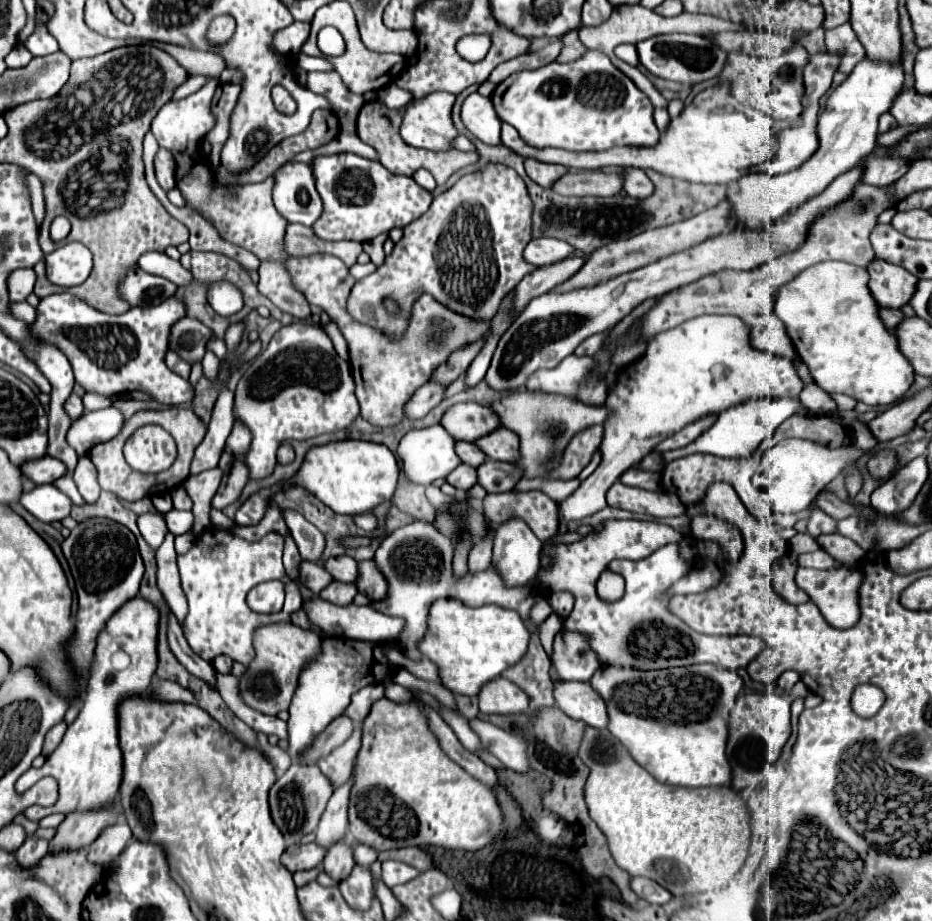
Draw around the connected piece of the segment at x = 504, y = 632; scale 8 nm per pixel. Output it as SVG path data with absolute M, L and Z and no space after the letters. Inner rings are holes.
M437 599L429 609L427 619L427 633L421 641L419 649L425 657L429 657L439 667L439 677L443 685L459 695L477 695L483 685L497 679L509 665L519 663L529 649L531 633L527 631L523 619L517 611L505 609L499 605L483 605L483 607L469 607L459 599Z

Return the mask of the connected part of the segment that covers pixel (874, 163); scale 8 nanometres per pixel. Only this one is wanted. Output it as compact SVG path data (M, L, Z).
M873 157L865 163L863 183L875 185L875 187L889 187L899 177L903 177L909 169L909 161L905 159L893 159L893 157Z

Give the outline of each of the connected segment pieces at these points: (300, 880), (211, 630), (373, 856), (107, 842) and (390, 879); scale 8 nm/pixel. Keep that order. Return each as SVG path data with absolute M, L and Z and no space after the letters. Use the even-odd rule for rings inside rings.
M317 867L311 869L311 871L297 871L297 873L293 875L293 879L295 879L297 887L301 887L301 885L305 885L305 883L317 879L317 875L319 875L320 871L321 869L318 869Z
M209 527L193 541L191 549L177 557L181 589L187 597L189 611L181 623L183 635L189 647L209 661L217 655L229 655L233 661L249 665L253 661L253 631L271 623L289 623L291 613L303 607L301 593L295 583L285 585L285 607L279 613L255 613L247 607L247 593L265 581L285 579L285 569L281 563L283 537L277 531L267 533L259 541L247 541L233 533L233 529Z
M355 845L355 861L359 865L371 865L377 861L377 851L373 851L371 847L365 847L365 845Z
M115 823L111 827L105 827L103 833L89 847L89 861L107 867L113 859L121 855L121 851L127 847L131 839L133 833L129 831L127 823Z
M383 861L383 881L387 887L395 887L415 879L419 871L403 861Z

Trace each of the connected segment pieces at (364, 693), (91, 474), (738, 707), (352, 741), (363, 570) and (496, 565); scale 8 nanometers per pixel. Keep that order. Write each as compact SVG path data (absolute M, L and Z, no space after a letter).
M375 683L367 689L361 689L357 691L353 697L351 697L351 705L345 709L345 715L349 713L353 721L363 721L367 717L367 713L371 711L371 705L379 699L383 699L383 693L385 689L381 687L381 683Z
M81 457L77 467L75 467L75 483L77 483L77 489L79 493L83 495L83 499L87 503L95 503L101 495L101 487L97 483L97 469L93 467L91 459L89 457Z
M797 683L796 689L792 689L787 694L774 693L751 693L751 695L741 695L731 711L729 727L731 727L731 741L737 741L747 735L757 735L765 741L767 745L767 759L775 763L781 757L781 751L791 735L791 725L789 725L789 705L799 697L806 697L810 690L804 683Z
M353 723L353 735L343 745L335 747L329 755L317 761L323 775L329 775L333 787L339 787L349 779L349 773L357 759L357 751L361 747L361 725L363 723Z
M361 561L359 563L359 579L357 579L359 593L367 595L371 601L383 601L389 593L389 585L385 575L381 575L379 567L375 567L375 561Z
M511 519L509 523L503 523L495 531L493 539L493 559L491 569L501 577L505 587L517 587L517 585L531 585L539 573L539 553L543 543L529 531L529 527L519 521Z

